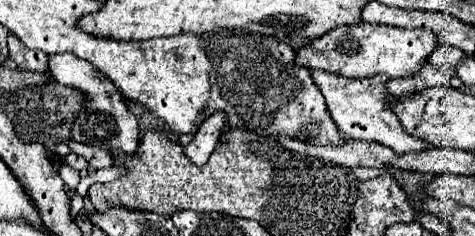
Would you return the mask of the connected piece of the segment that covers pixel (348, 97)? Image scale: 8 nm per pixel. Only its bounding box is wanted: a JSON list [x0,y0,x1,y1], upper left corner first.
[311,70,431,154]

